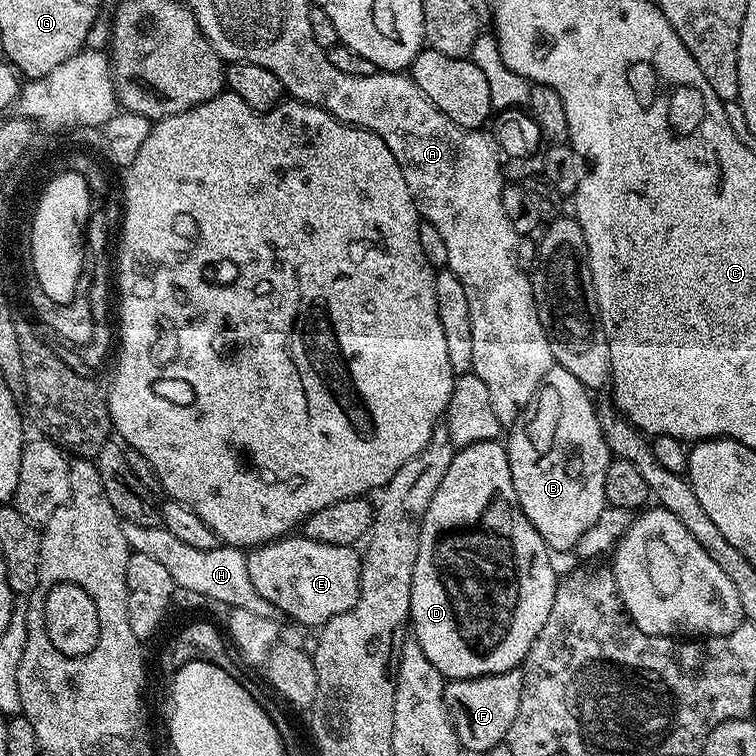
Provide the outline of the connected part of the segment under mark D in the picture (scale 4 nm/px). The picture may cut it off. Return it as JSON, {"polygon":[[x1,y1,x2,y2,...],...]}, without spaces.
{"polygon":[[499,439,486,442,474,442,470,446,459,449,450,462,450,470,438,485,434,498,430,498,430,510,426,510,426,518,422,522,422,534,418,542,418,562,414,562,414,578,410,586,410,628,414,639,422,646,422,654,434,662,434,666,448,680,469,680,479,676,500,676,503,672,513,671,528,656,534,638,538,638,538,630,546,626,546,618,550,618,550,606,554,606,558,575,552,565,554,559,549,546,534,530,526,514,520,509,518,498,514,494,514,482,510,478,510,462,507,447]]}

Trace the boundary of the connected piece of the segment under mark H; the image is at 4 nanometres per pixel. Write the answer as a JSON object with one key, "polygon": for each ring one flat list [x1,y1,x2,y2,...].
{"polygon":[[124,524,126,542,132,552,146,554,157,562,162,562,162,567,170,574,176,583,177,589,193,592,196,596,205,596,208,600,221,600,228,604,229,609,241,608,250,610,253,614,275,617,277,610,273,604,266,602,258,590,254,590,254,582,250,582,248,562,245,553,238,548,221,546,214,550,197,550,194,546,186,546,179,538,174,538,170,530,163,526,147,528]]}

